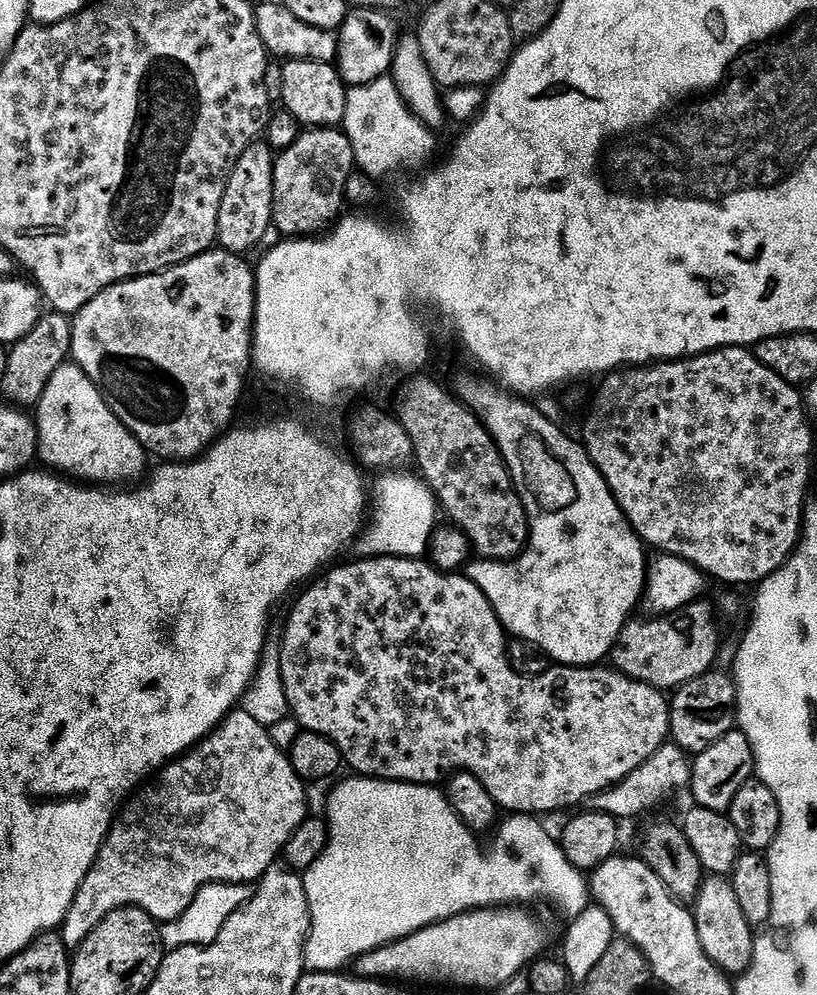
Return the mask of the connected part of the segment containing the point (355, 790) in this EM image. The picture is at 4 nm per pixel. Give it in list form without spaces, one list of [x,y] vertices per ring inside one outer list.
[[[359,774],[351,777],[353,780],[344,780],[328,796],[328,845],[326,850],[310,866],[306,873],[306,887],[308,890],[308,905],[312,915],[312,930],[308,934],[308,945],[304,948],[304,967],[309,972],[338,972],[347,969],[353,962],[360,959],[367,952],[378,950],[387,944],[393,944],[396,940],[402,940],[422,930],[429,928],[431,924],[438,924],[448,920],[452,916],[460,916],[462,913],[480,911],[481,908],[495,908],[514,906],[526,906],[528,902],[544,900],[558,904],[562,913],[568,918],[574,918],[585,911],[591,903],[590,884],[585,873],[579,871],[566,858],[566,854],[560,848],[560,841],[555,835],[552,836],[539,824],[539,819],[524,818],[521,824],[515,824],[515,819],[508,818],[508,821],[501,823],[495,829],[491,837],[492,845],[488,852],[479,844],[477,833],[472,832],[458,818],[458,814],[450,806],[448,797],[444,795],[439,787],[431,784],[403,784],[401,780],[374,780],[370,776]]]

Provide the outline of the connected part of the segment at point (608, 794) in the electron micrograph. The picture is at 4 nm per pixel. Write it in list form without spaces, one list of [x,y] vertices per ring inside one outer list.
[[[666,742],[649,760],[642,762],[638,770],[634,770],[621,784],[608,788],[593,796],[590,804],[595,811],[605,812],[615,816],[617,821],[625,822],[631,816],[640,816],[651,808],[656,808],[667,796],[680,792],[689,787],[692,782],[692,765],[689,757],[674,742]]]

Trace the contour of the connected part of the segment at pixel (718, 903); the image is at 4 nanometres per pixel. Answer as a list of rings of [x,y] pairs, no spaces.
[[[709,875],[705,879],[694,901],[694,915],[698,938],[702,938],[702,950],[706,950],[706,954],[723,972],[744,973],[752,961],[756,936],[753,924],[748,921],[746,914],[742,914],[738,894],[734,894],[734,886],[728,876]]]

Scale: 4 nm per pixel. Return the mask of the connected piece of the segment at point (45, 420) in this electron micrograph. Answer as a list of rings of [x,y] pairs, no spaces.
[[[65,362],[61,368],[54,370],[54,378],[50,378],[42,394],[34,412],[34,419],[38,437],[38,456],[41,461],[44,459],[48,463],[45,465],[49,469],[92,486],[124,486],[129,482],[139,481],[145,475],[144,447],[136,441],[131,430],[110,410],[104,393],[75,362]]]

